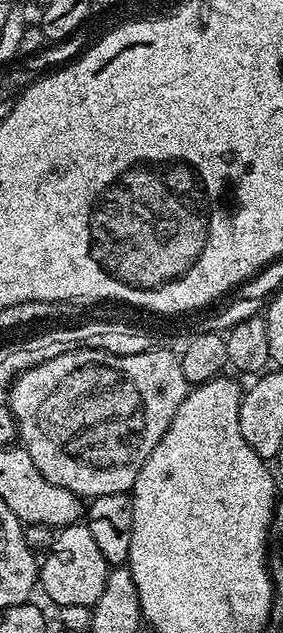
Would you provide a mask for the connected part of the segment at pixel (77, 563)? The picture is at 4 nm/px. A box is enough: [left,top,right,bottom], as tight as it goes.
[40,521,110,608]

